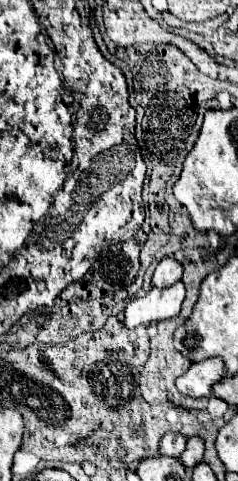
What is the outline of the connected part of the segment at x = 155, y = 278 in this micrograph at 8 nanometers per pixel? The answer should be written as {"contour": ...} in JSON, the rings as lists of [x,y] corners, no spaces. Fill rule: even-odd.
{"contour":[[[164,257],[152,275],[152,285],[154,287],[170,287],[176,281],[180,281],[182,271],[184,271],[182,263],[178,263],[174,257]]]}

